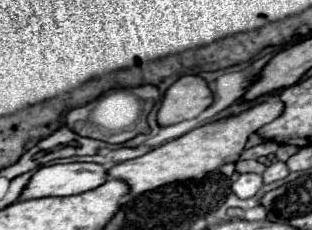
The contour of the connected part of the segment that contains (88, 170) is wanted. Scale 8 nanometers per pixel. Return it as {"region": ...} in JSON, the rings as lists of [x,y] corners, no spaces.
{"region":[[[54,164],[42,166],[24,186],[18,200],[34,200],[48,196],[72,196],[92,190],[108,180],[106,166],[102,164]]]}

